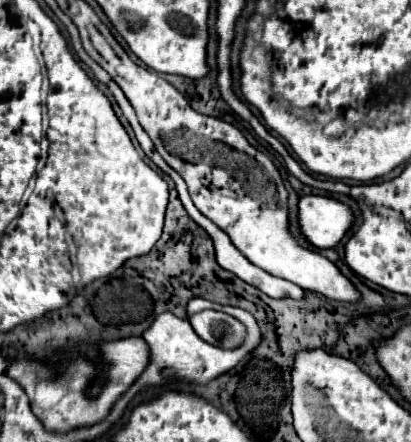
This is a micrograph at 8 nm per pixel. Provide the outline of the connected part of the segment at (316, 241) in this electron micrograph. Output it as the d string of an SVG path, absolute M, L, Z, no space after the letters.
M306 195L298 201L298 227L316 249L336 247L352 225L352 211L326 195Z

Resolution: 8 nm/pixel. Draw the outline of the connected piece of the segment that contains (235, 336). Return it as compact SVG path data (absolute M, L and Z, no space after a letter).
M200 311L188 317L192 329L198 337L206 343L222 347L222 349L236 349L244 341L246 329L234 317L220 313L220 311Z

